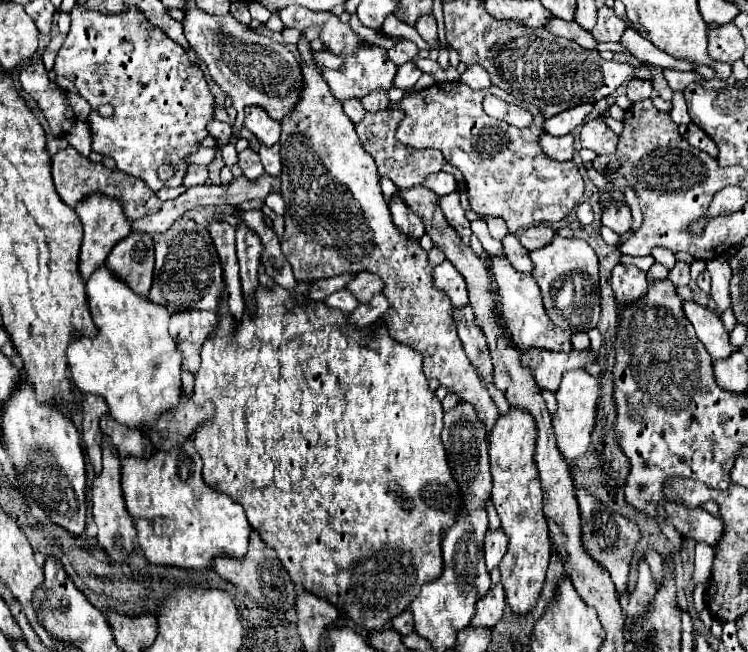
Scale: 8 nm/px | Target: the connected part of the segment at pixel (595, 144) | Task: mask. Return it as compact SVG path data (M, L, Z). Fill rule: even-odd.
M588 120L580 130L580 144L582 148L590 148L596 154L614 154L618 136L600 120Z

